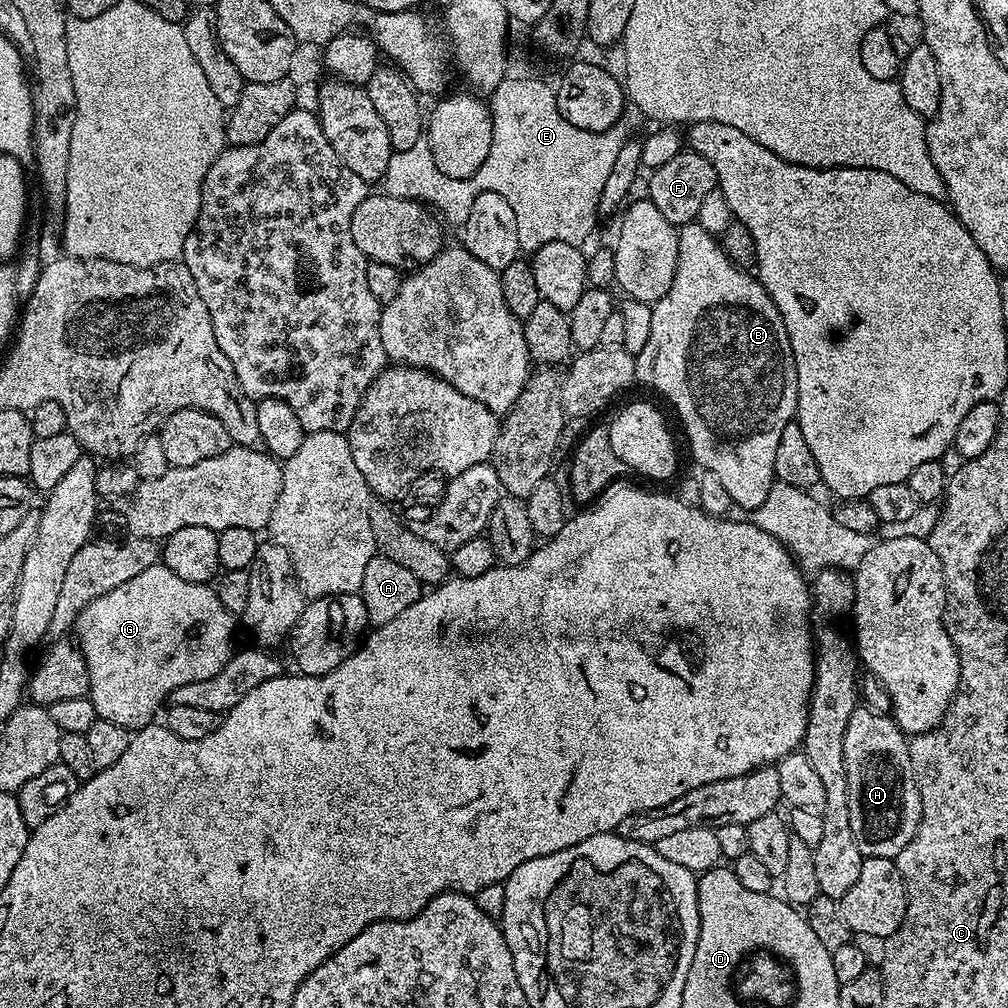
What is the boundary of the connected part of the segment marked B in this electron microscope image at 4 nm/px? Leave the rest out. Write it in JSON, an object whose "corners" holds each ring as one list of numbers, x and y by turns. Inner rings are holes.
{"corners":[[698,223,679,225,677,268,674,270,673,282,666,294,652,304,652,317,650,318,650,339,646,346,636,355,636,380,639,383,649,384,660,396,665,396,672,403,684,432,688,435,688,448,692,456,701,465,703,471,715,474,726,494,730,494,733,505,737,509,751,510,757,508,765,501,766,494,772,488,776,471,774,470,774,453,778,450,778,438,782,429,793,423,798,402,798,374,794,366,794,354,790,350,790,338,786,334,786,322,782,322,782,314,778,314,778,306,766,294,759,279,751,271,740,268,722,250,719,239,712,236]]}

